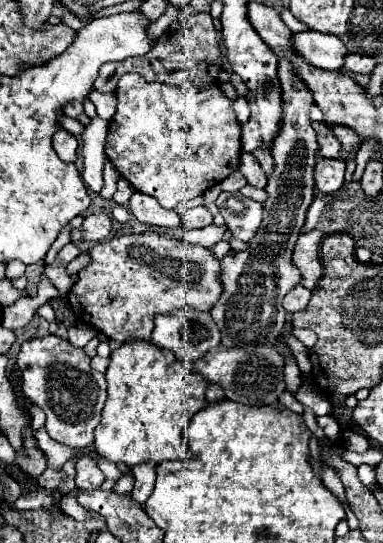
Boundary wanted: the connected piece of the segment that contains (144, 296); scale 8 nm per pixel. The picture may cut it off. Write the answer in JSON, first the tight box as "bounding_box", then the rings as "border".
{"bounding_box":[68,233,222,343],"border":[[[156,233],[142,235],[120,235],[94,245],[90,251],[90,265],[78,273],[76,285],[68,293],[68,301],[74,313],[94,327],[98,327],[108,339],[116,343],[128,343],[136,339],[150,339],[154,327],[154,315],[172,315],[184,307],[194,307],[196,311],[210,311],[222,295],[222,273],[220,259],[202,245],[192,245],[186,241],[168,239]]]}

